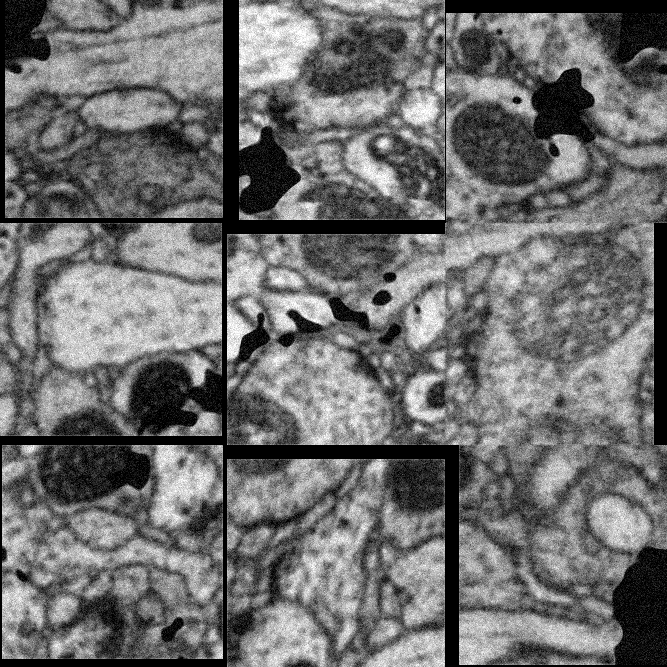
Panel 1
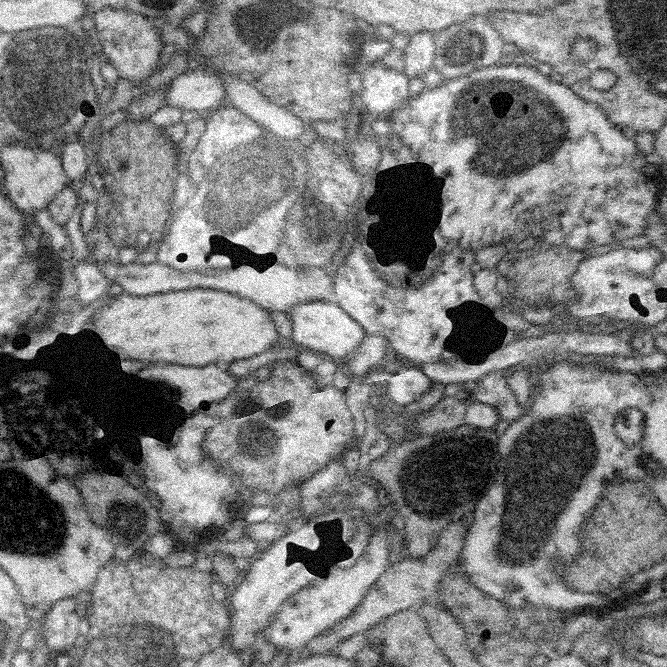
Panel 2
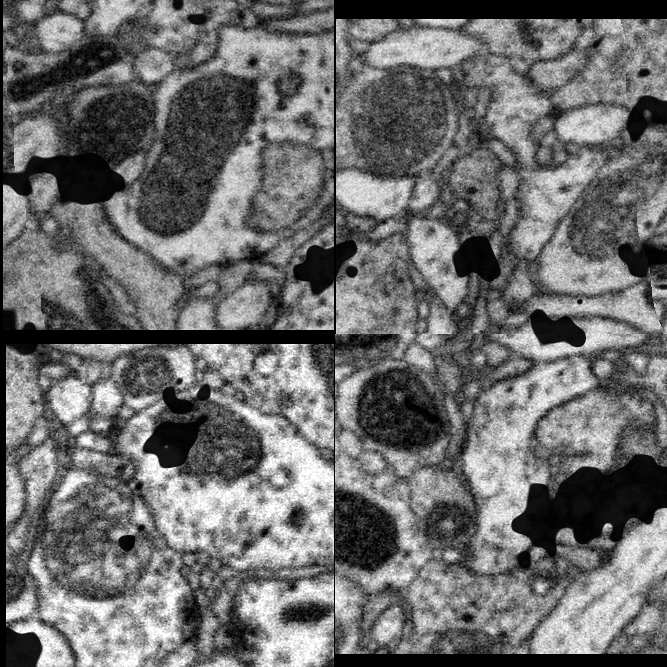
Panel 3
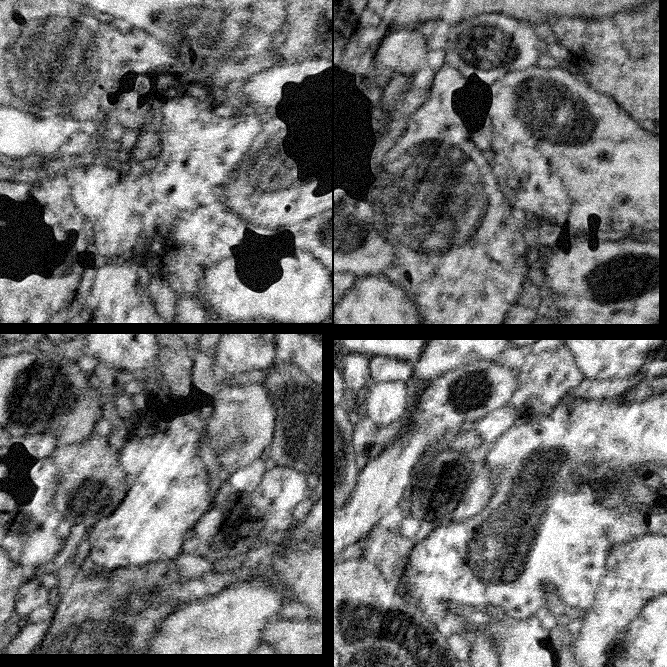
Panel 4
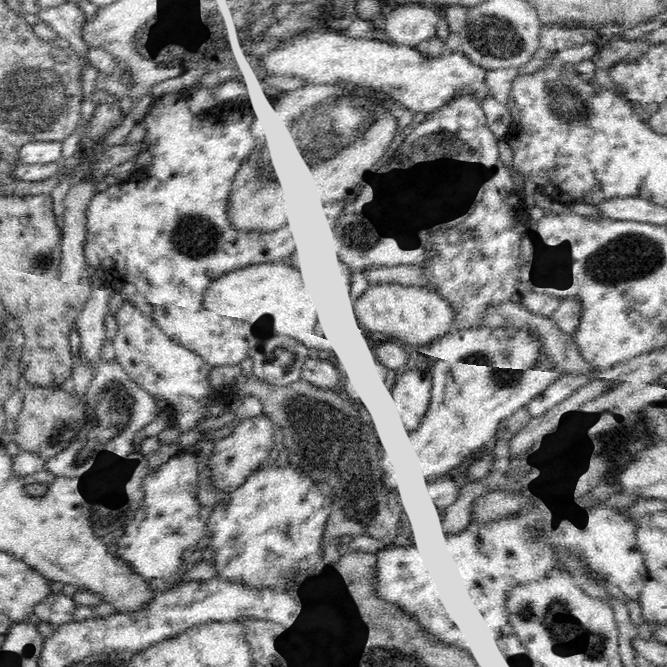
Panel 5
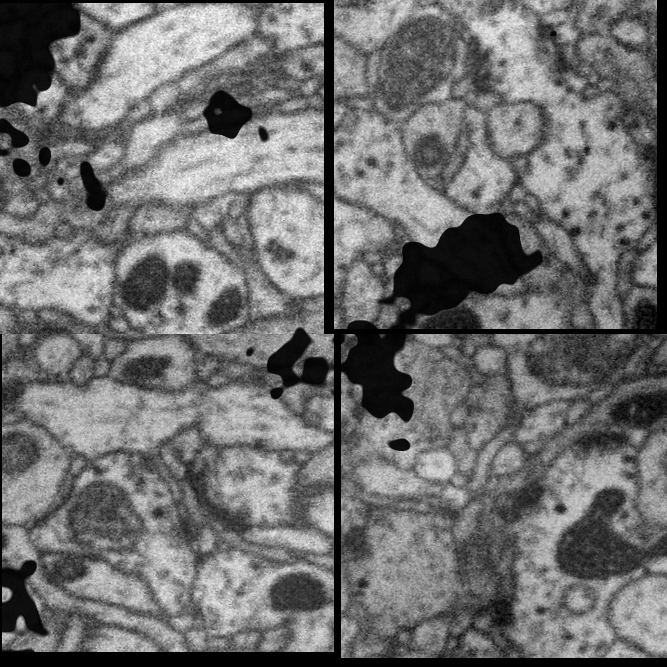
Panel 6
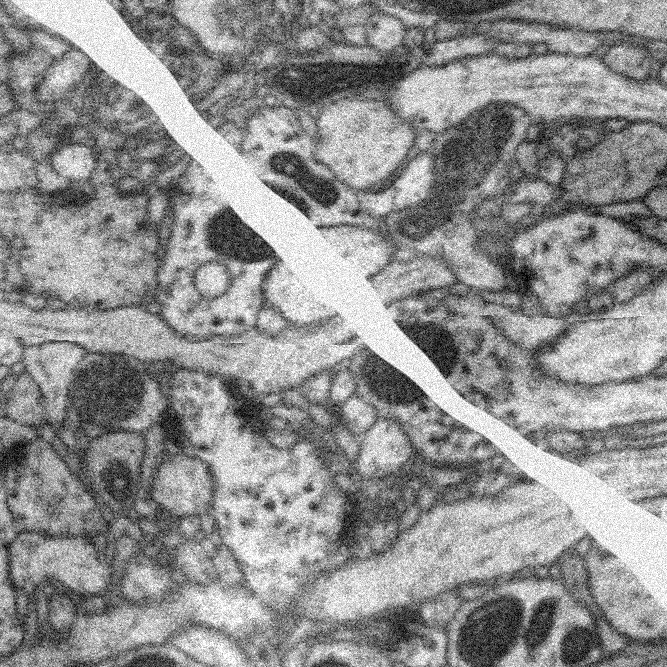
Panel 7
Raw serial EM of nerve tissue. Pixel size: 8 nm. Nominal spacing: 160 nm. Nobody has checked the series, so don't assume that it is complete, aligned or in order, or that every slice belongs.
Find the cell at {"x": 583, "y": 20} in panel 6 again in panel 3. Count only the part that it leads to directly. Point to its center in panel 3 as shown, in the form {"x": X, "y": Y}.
{"x": 510, "y": 484}

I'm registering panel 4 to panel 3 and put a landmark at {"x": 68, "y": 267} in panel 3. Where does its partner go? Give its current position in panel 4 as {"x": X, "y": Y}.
{"x": 399, "y": 621}

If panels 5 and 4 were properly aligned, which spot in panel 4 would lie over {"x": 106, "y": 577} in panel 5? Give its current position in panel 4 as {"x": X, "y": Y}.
{"x": 91, "y": 559}

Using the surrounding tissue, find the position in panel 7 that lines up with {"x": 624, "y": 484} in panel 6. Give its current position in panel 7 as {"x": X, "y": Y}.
{"x": 277, "y": 147}

